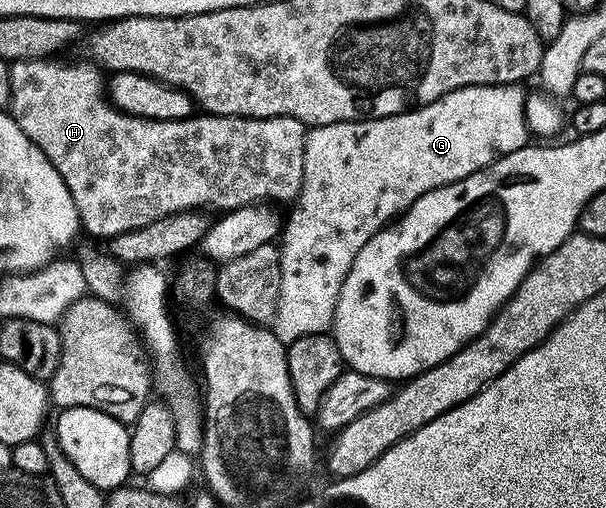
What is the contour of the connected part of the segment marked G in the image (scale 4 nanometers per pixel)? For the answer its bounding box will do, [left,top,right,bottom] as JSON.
[273,83,531,345]

